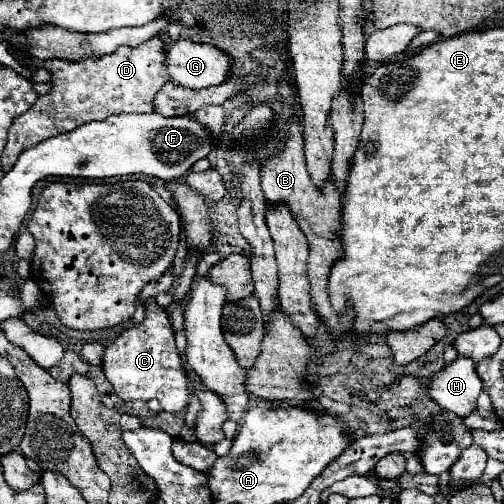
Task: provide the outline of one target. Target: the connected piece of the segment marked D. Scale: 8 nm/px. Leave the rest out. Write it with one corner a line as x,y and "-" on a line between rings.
159,36
143,42
137,48
121,46
103,58
85,58
79,62
47,60
45,68
51,70
53,78
65,78
65,82
55,82
49,94
39,96
33,108
13,120
9,128
9,140
3,150
3,170
11,170
23,150
51,136
71,132
91,120
105,120
111,114
125,112
153,112
153,96
167,82
163,62
165,52

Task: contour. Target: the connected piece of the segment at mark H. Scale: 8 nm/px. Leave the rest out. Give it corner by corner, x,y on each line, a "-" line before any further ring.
457,358
433,376
429,394
443,410
465,418
477,410
481,390
483,384
473,362
469,358

